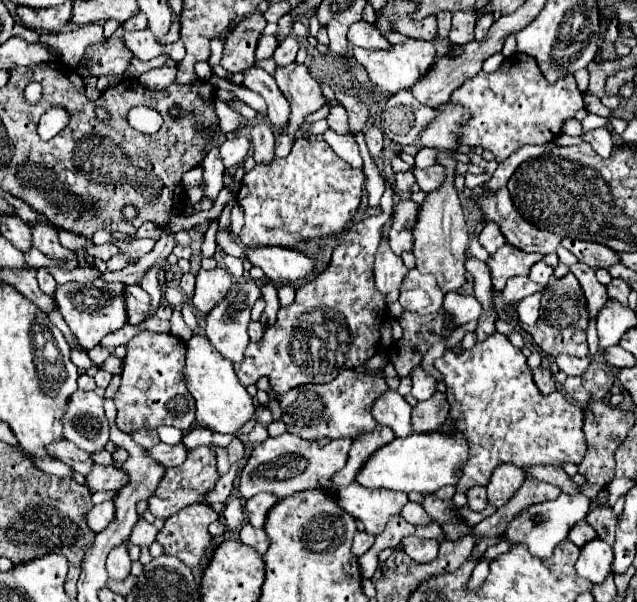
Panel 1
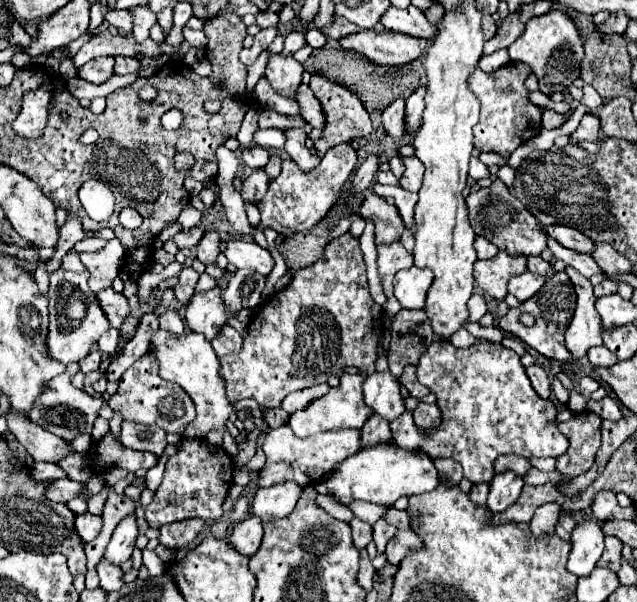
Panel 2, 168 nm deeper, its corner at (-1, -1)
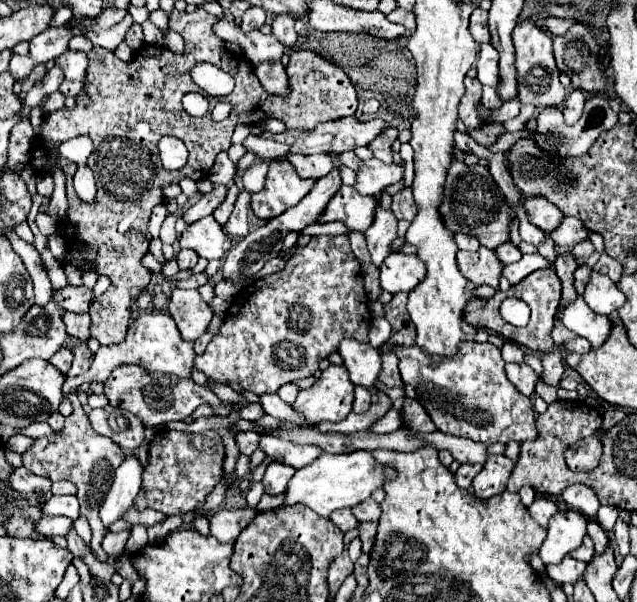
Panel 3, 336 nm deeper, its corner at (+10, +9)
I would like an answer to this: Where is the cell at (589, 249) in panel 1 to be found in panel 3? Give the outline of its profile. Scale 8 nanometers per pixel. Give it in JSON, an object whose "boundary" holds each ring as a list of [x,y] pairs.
{"boundary":[[[527,197],[525,209],[527,209],[527,215],[531,217],[531,223],[549,233],[555,231],[557,225],[561,225],[563,221],[563,213],[543,197]]]}

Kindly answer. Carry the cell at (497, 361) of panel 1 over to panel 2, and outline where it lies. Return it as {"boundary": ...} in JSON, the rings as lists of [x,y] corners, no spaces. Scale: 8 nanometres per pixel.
{"boundary":[[[434,341],[420,357],[416,375],[418,381],[436,395],[442,423],[440,427],[424,433],[414,427],[412,415],[404,411],[400,417],[396,417],[396,421],[390,423],[392,437],[404,449],[424,449],[434,459],[452,457],[460,461],[464,467],[464,477],[468,477],[472,483],[490,483],[490,479],[494,477],[492,465],[498,455],[514,453],[522,457],[560,457],[568,449],[568,439],[556,429],[556,405],[536,395],[520,363],[520,357],[510,349],[504,349],[500,343],[480,341],[468,349],[456,349],[448,341]]]}

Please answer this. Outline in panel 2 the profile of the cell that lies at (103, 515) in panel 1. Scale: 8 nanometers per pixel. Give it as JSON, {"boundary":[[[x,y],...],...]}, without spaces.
{"boundary":[[[90,513],[78,515],[74,521],[74,527],[76,527],[76,533],[80,535],[80,539],[84,539],[84,543],[90,543],[92,539],[96,539],[96,535],[102,529],[102,517],[94,517]]]}

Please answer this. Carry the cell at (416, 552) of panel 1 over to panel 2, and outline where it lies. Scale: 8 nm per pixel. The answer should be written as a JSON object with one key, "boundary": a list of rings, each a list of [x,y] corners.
{"boundary":[[[408,529],[408,531],[396,531],[396,535],[388,541],[386,559],[388,559],[388,563],[396,565],[396,563],[400,563],[400,561],[404,559],[406,551],[416,549],[416,547],[420,547],[420,545],[422,545],[420,539],[418,539],[416,535],[412,535],[410,529]]]}

